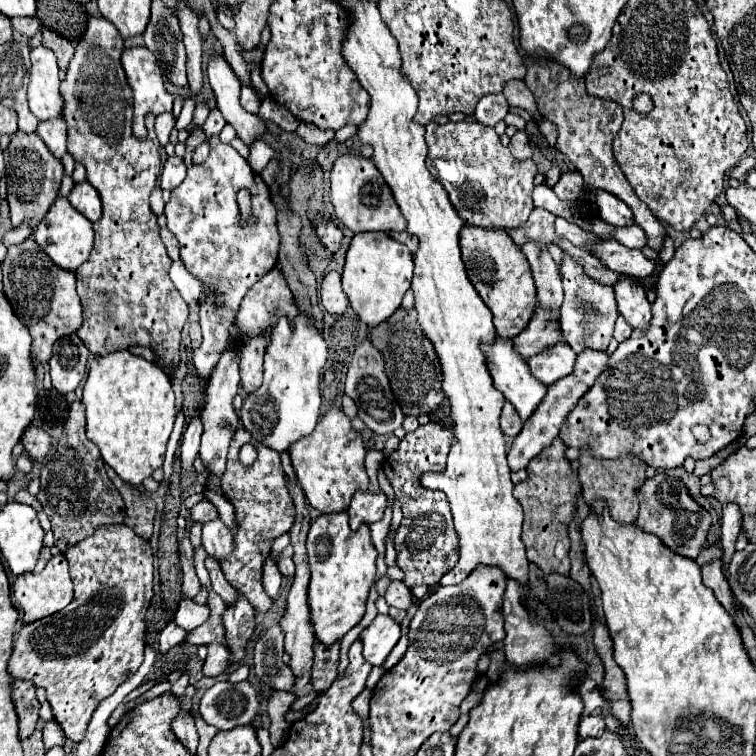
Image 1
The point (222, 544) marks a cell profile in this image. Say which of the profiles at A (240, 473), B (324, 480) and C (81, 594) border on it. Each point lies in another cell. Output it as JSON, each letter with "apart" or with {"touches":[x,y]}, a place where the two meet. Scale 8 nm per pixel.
{"A":{"touches":[231,545]},"B":"apart","C":"apart"}

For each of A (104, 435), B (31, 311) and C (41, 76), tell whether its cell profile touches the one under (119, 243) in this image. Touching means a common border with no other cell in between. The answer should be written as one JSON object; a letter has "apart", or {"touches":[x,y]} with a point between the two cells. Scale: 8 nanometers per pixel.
{"A":{"touches":[161,368]},"B":{"touches":[79,301]},"C":{"touches":[62,98]}}

